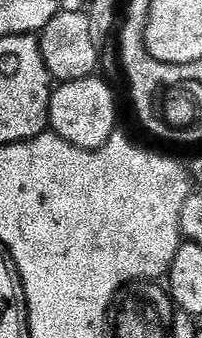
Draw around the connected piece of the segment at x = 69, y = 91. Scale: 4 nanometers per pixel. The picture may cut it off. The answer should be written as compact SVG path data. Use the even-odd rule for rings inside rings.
M94 75L78 81L62 81L54 88L49 100L49 129L80 149L102 149L118 128L113 89L99 78Z

